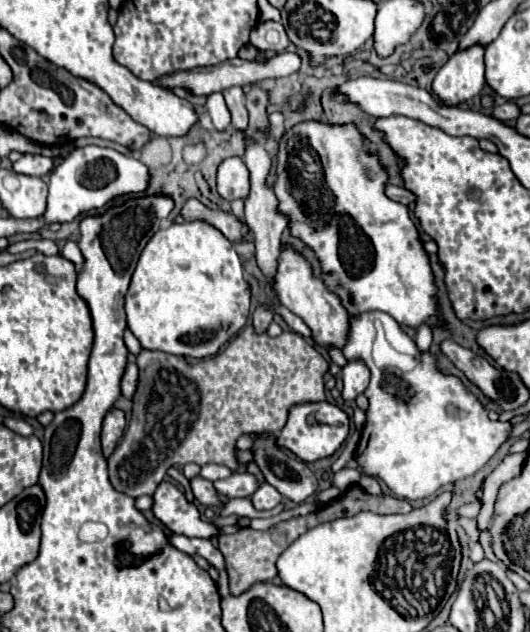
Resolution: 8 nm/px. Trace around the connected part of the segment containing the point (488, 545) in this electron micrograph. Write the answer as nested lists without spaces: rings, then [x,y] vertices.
[[[493,516],[490,519],[489,527],[486,530],[481,532],[479,541],[480,541],[483,549],[484,549],[486,557],[491,561],[498,562],[498,559],[493,554],[492,538],[491,538],[491,535],[490,535],[490,532],[489,532],[489,528],[490,528],[490,525],[492,525],[492,521],[494,521]]]

